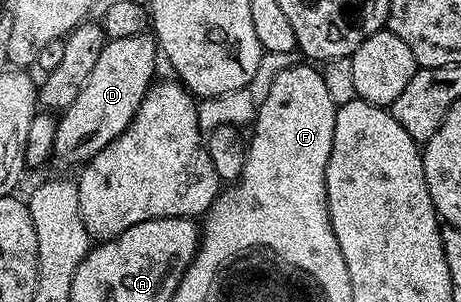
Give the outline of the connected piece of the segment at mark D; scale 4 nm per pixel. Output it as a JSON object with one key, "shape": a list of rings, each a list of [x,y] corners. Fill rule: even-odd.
{"shape":[[[148,32],[131,35],[127,39],[106,40],[91,76],[87,83],[83,83],[83,91],[79,91],[75,103],[57,117],[53,157],[78,163],[90,161],[125,132],[139,111],[149,86],[154,84],[157,57],[159,61],[159,46]]]}

